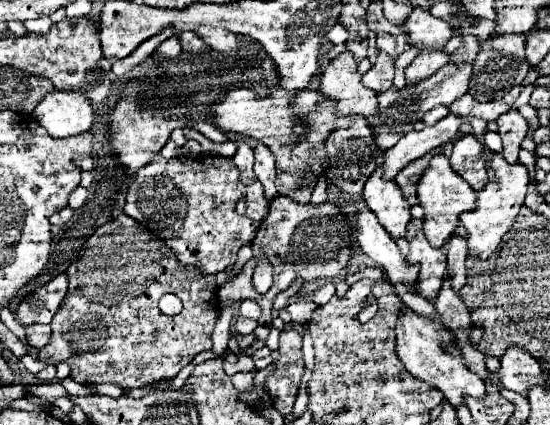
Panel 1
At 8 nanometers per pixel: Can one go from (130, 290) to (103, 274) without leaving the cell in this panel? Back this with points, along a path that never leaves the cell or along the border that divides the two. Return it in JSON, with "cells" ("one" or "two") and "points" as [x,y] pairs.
{"cells":"one","points":[[116,281]]}

